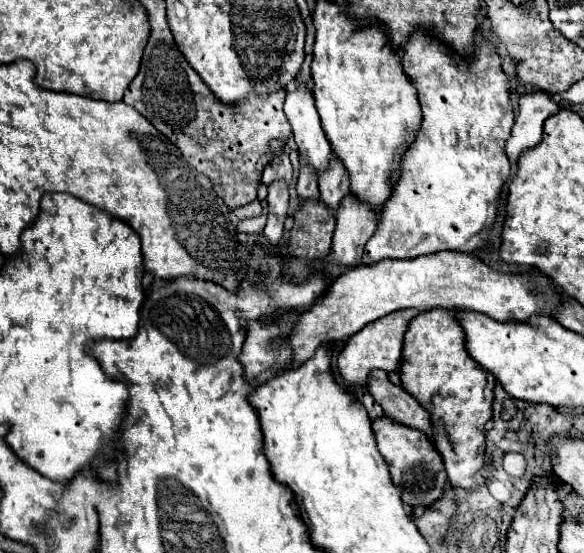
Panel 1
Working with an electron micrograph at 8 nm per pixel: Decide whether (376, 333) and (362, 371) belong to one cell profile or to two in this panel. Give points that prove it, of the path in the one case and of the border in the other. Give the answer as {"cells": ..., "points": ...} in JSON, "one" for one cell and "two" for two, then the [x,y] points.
{"cells":"one","points":[[361,347],[355,372]]}

